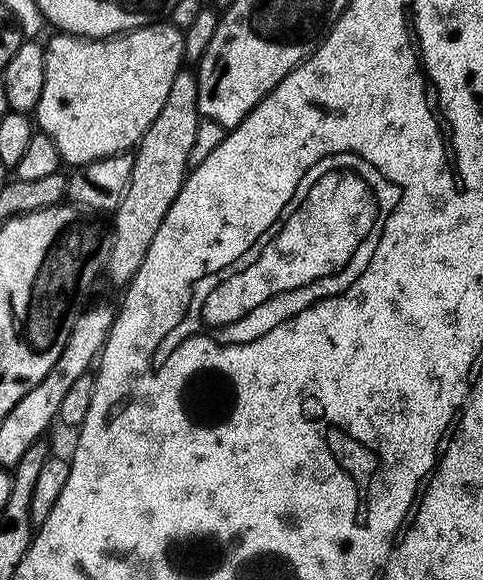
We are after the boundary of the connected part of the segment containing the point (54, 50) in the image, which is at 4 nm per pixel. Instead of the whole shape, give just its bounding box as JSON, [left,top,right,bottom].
[34,24,184,167]

